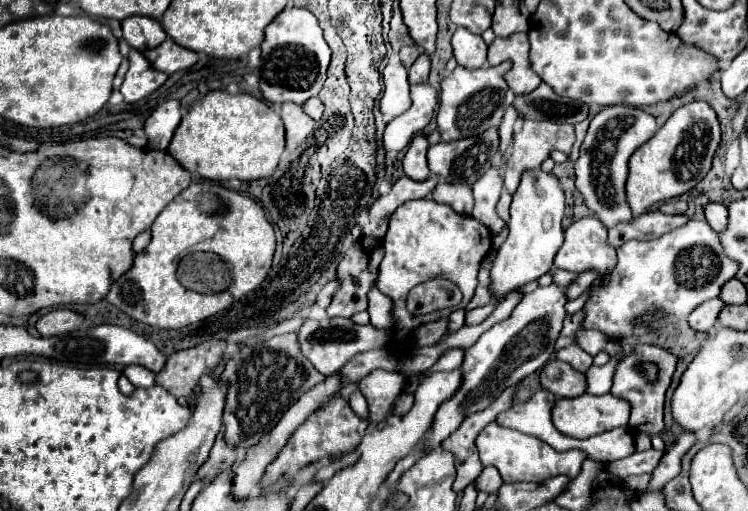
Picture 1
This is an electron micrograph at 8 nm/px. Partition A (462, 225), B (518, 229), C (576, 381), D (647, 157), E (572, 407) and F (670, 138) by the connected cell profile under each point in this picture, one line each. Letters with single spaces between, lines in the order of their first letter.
A
B
C
D F
E

